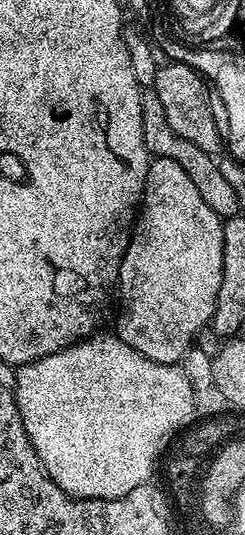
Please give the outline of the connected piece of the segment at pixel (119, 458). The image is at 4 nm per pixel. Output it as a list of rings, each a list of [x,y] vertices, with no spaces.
[[[94,333],[80,343],[73,343],[67,349],[59,353],[53,353],[43,357],[34,363],[25,363],[22,367],[16,368],[17,376],[17,404],[19,405],[19,417],[23,417],[23,429],[27,429],[27,437],[39,457],[39,461],[45,466],[45,473],[53,479],[59,489],[63,489],[66,495],[72,495],[75,499],[118,499],[131,489],[139,489],[137,483],[148,475],[150,464],[153,464],[154,456],[157,456],[158,448],[165,443],[167,436],[174,428],[180,427],[181,423],[188,419],[190,412],[189,384],[177,371],[172,371],[172,363],[156,363],[143,353],[131,349],[121,339],[120,334],[101,335],[105,333]]]

